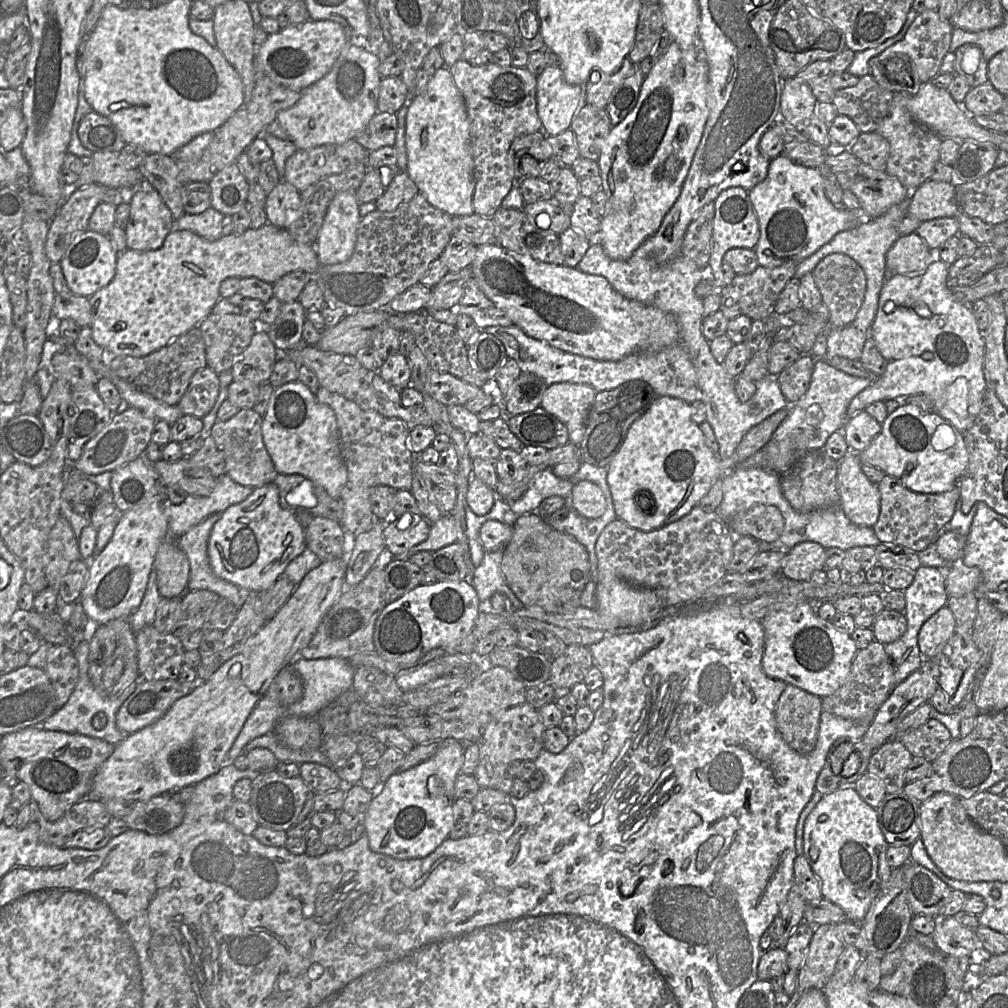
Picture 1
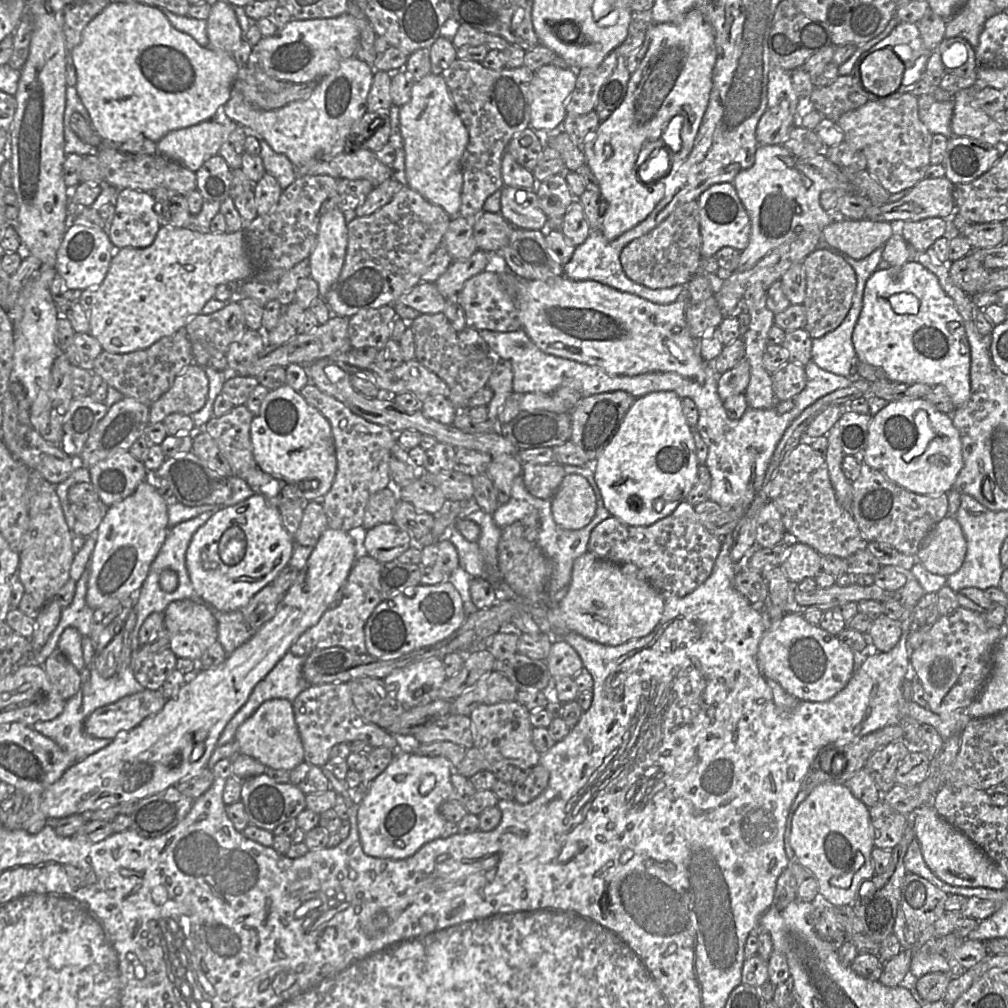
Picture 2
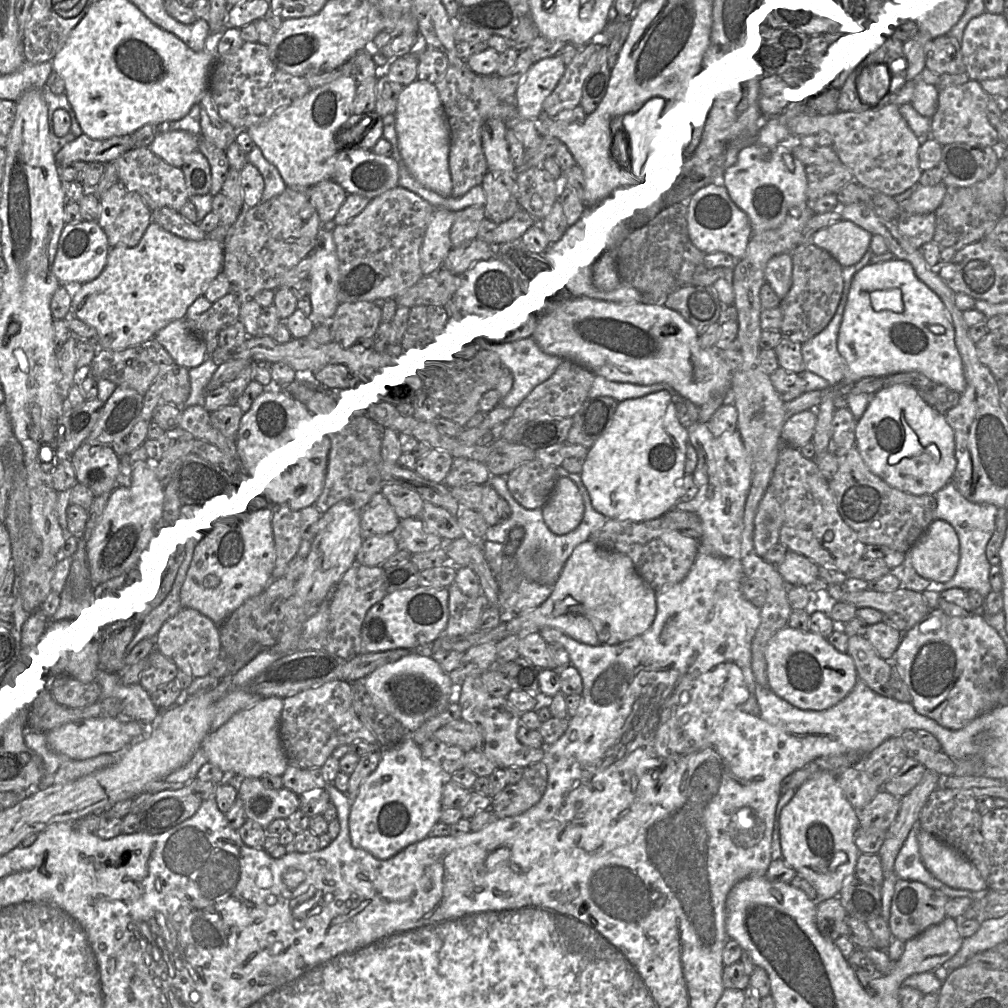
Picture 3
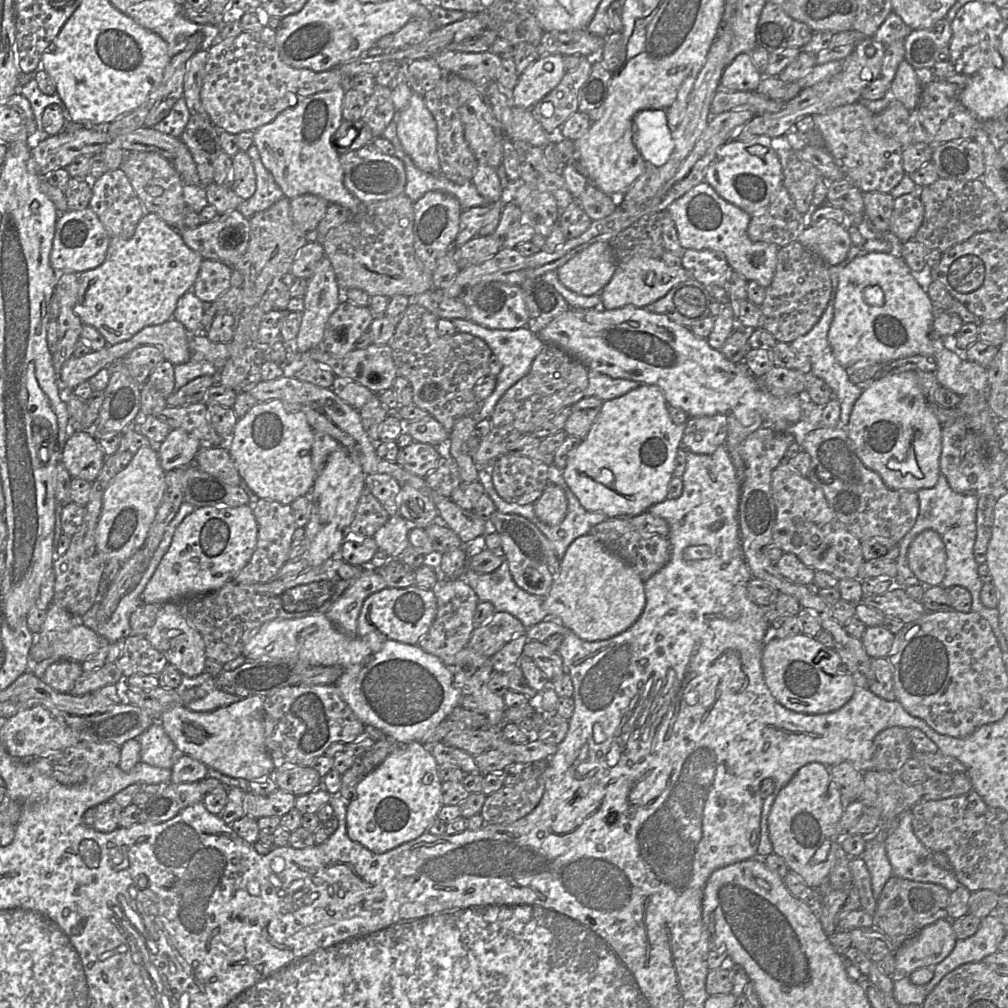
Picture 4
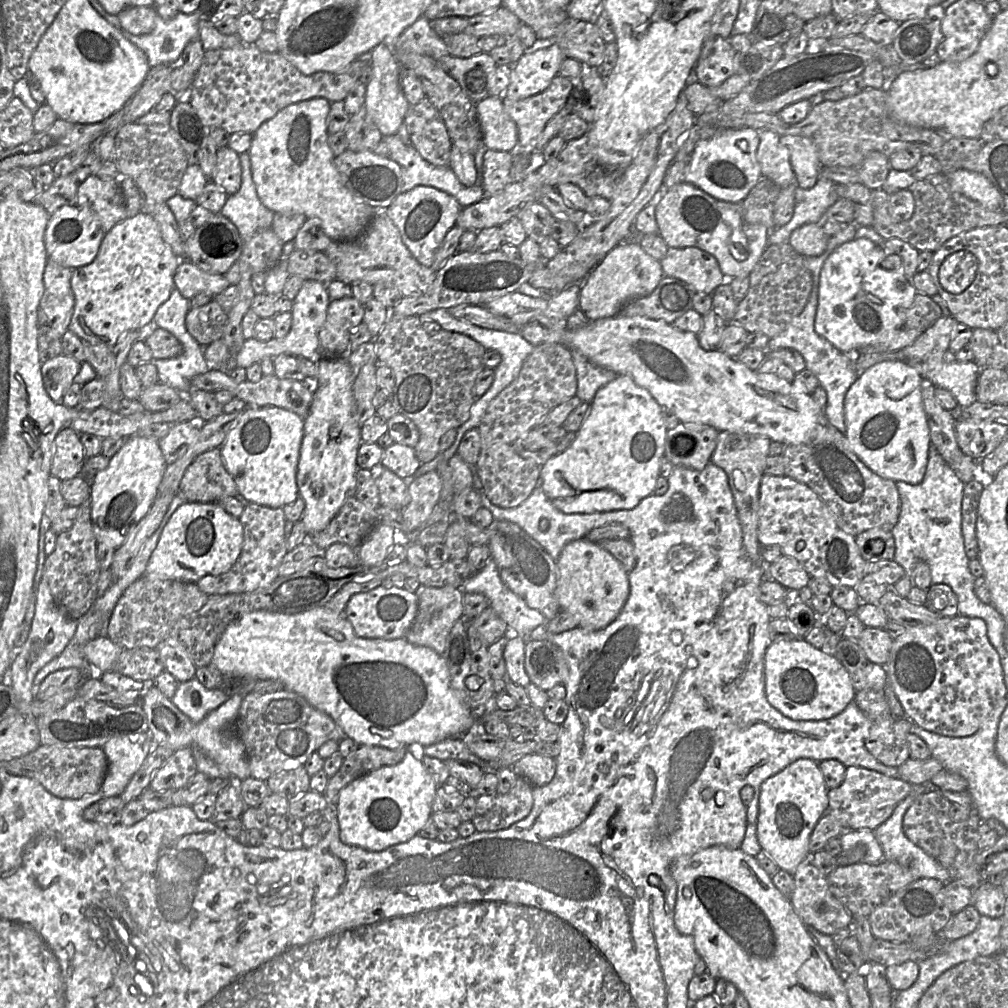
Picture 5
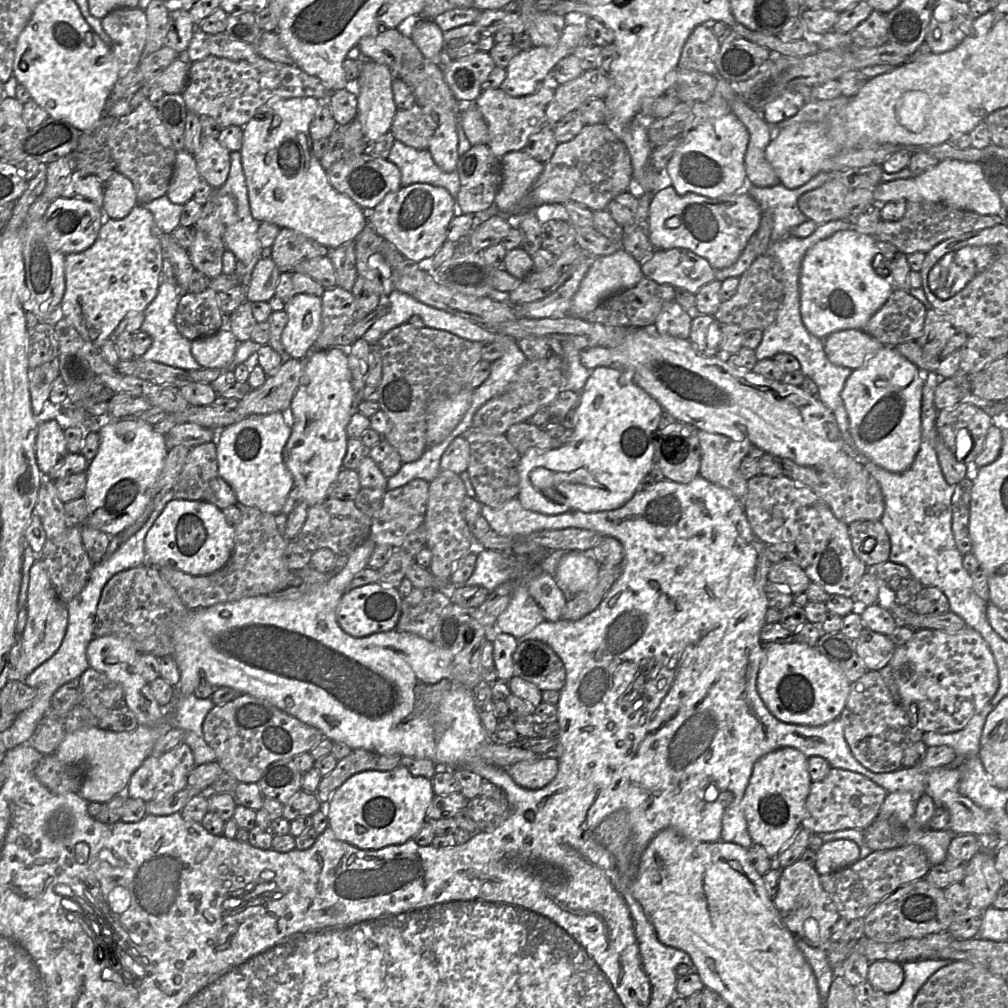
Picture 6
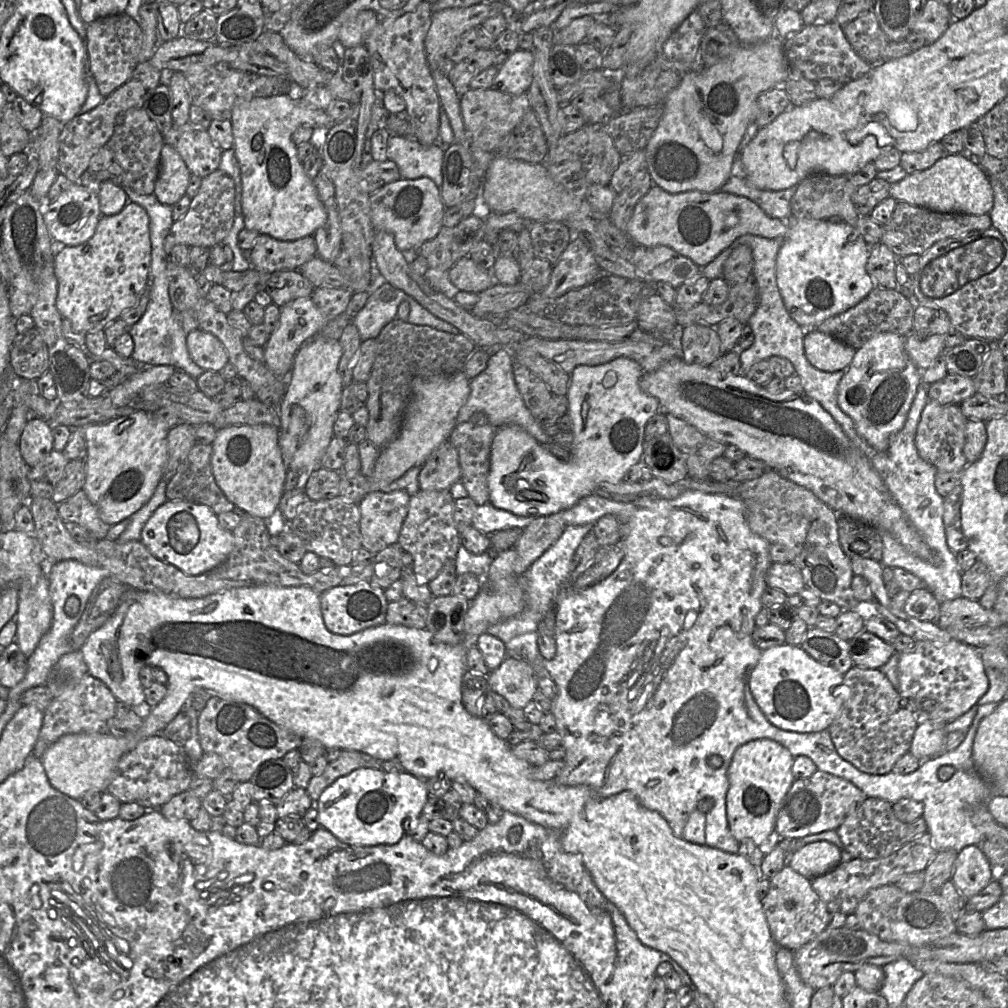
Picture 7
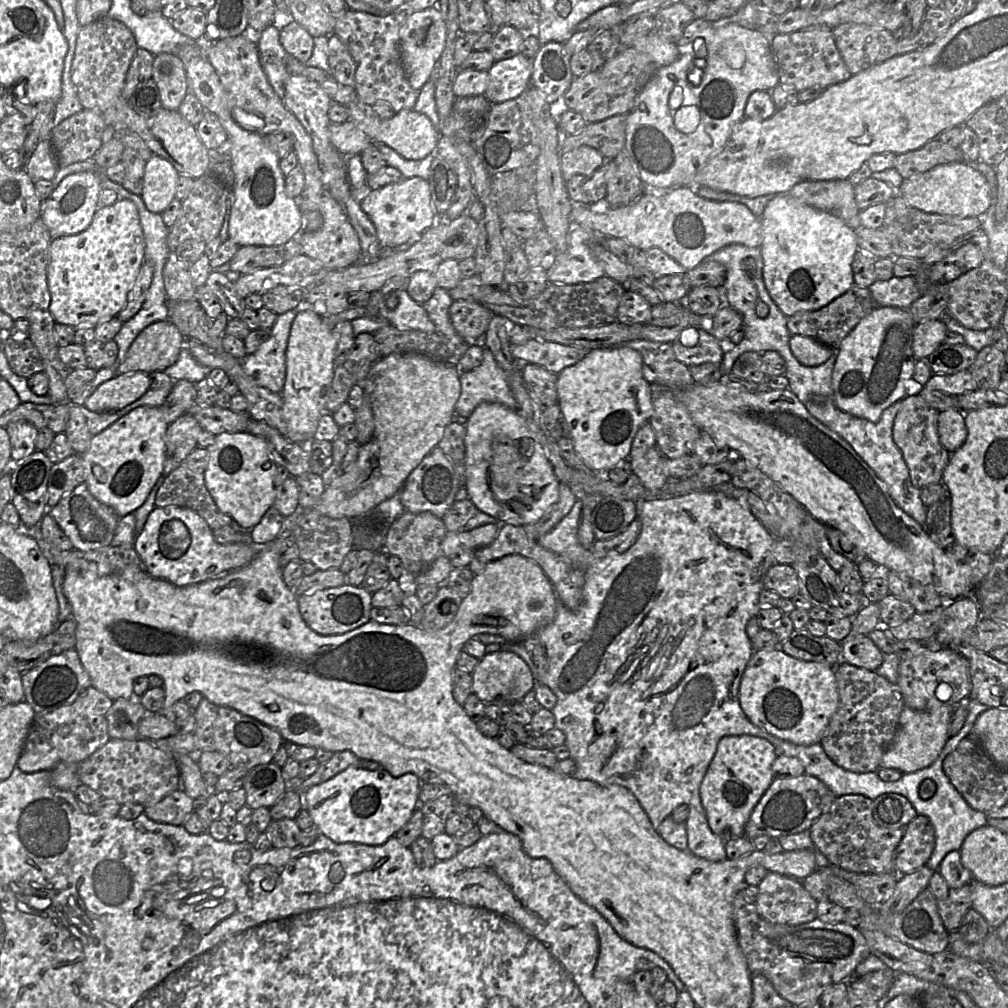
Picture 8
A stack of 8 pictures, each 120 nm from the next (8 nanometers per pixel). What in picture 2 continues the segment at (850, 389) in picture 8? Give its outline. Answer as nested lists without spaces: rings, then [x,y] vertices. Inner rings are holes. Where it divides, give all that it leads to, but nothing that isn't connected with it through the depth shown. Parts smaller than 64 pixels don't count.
[[[924,398],[891,401],[874,414],[869,424],[867,444],[860,459],[896,485],[921,495],[948,494],[954,489],[955,481],[964,466],[962,441],[952,415],[939,411]]]

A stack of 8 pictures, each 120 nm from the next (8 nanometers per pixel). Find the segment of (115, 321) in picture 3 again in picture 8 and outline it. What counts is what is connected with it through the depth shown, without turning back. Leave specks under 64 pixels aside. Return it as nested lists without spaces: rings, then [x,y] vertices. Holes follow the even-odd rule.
[[[120,198],[113,205],[100,207],[94,214],[93,219],[86,230],[83,232],[63,237],[53,237],[49,246],[49,261],[47,265],[47,283],[51,296],[49,310],[57,323],[72,326],[74,328],[81,326],[95,327],[100,323],[107,322],[113,317],[118,316],[127,304],[127,295],[132,289],[140,267],[145,260],[145,238],[140,222],[140,217],[136,205],[128,199]]]

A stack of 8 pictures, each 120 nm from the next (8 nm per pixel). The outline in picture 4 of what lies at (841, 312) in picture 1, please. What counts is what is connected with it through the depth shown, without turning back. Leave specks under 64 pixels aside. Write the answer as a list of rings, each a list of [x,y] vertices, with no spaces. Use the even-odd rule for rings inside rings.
[[[798,241],[779,247],[775,273],[771,284],[765,289],[765,298],[759,307],[762,328],[777,342],[790,344],[809,332],[821,318],[832,290],[828,267],[821,258]]]

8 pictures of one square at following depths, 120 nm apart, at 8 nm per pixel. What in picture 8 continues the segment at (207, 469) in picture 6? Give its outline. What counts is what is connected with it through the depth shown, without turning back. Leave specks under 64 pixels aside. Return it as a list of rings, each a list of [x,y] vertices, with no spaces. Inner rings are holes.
[[[197,446],[176,469],[165,477],[157,491],[155,506],[176,505],[189,508],[201,516],[212,530],[216,530],[223,526],[230,526],[234,519],[219,510],[205,485],[204,472],[207,466],[207,459],[208,450]]]

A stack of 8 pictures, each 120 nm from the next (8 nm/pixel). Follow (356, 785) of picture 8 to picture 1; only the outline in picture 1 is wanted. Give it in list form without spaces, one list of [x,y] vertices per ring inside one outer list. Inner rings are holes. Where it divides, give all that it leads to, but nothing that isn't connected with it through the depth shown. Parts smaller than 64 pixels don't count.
[[[445,739],[440,742],[439,749],[434,754],[434,756],[406,771],[395,772],[383,783],[381,792],[376,797],[374,797],[370,802],[365,812],[363,821],[363,825],[365,827],[365,833],[368,837],[369,848],[373,852],[391,856],[394,859],[398,860],[420,859],[420,858],[425,858],[431,853],[433,853],[445,840],[448,839],[448,836],[456,823],[453,813],[453,804],[456,800],[455,783],[458,775],[462,773],[460,771],[464,760],[465,744],[475,744],[475,743],[462,743],[455,739]]]

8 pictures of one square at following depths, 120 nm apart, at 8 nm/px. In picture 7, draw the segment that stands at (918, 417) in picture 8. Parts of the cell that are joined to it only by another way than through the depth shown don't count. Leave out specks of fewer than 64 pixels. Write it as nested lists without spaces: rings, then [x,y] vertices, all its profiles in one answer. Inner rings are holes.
[[[929,400],[921,413],[915,435],[915,445],[919,455],[937,471],[962,473],[969,464],[964,455],[968,420],[959,405],[943,405]]]

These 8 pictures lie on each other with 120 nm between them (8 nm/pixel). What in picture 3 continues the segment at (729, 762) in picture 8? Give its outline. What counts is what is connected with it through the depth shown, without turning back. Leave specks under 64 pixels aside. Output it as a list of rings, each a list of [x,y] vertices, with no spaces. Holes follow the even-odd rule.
[[[819,772],[801,785],[789,802],[778,812],[777,823],[782,858],[797,875],[803,876],[816,889],[819,900],[837,897],[844,879],[854,875],[861,852],[854,843],[859,829],[856,809],[849,803],[837,782],[837,776],[828,772]]]

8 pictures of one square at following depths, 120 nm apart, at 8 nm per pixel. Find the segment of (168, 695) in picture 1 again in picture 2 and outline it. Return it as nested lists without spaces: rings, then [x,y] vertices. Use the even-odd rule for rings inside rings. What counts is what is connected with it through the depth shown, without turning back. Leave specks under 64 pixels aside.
[[[144,689],[93,711],[84,722],[85,731],[95,738],[114,740],[160,711],[167,700],[160,690]]]

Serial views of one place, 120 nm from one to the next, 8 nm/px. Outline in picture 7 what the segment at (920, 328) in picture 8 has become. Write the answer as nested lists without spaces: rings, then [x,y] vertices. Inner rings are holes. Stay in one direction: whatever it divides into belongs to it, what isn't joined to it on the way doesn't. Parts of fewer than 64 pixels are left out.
[[[914,332],[905,338],[904,348],[910,359],[922,372],[938,358],[945,348],[945,335],[934,334],[921,338]]]

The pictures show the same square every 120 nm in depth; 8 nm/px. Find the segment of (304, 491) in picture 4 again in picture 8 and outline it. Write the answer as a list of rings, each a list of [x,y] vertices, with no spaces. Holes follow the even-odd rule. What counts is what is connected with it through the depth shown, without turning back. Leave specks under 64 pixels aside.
[[[223,432],[215,436],[208,450],[204,472],[205,485],[219,510],[249,529],[257,525],[275,500],[277,464],[273,460],[266,441],[243,432]]]

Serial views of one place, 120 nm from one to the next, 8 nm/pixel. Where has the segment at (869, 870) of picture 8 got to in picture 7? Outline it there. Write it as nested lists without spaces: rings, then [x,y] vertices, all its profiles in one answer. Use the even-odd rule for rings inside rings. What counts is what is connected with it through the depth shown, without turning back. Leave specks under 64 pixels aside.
[[[867,797],[855,805],[836,829],[842,850],[848,857],[866,860],[887,857],[927,831],[928,827],[923,817],[912,823],[901,822],[893,812],[892,803],[876,797]]]

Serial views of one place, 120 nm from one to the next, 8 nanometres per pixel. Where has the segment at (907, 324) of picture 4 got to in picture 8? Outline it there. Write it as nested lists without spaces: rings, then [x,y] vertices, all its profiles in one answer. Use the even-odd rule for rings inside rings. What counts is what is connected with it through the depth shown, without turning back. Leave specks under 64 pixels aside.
[[[780,194],[767,203],[760,220],[763,281],[785,316],[817,310],[854,286],[852,262],[858,250],[855,230],[839,217]]]

